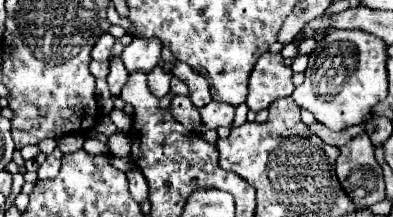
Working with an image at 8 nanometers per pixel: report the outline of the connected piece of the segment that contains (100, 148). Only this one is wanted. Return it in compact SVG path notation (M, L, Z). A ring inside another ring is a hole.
M87 138L85 140L83 149L86 150L89 154L107 154L109 153L109 148L107 144L99 141L95 138Z

